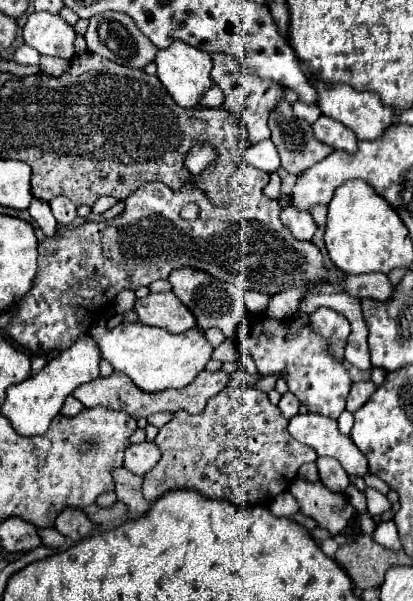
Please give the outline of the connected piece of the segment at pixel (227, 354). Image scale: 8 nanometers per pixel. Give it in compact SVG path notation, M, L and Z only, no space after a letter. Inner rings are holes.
M226 338L218 348L214 348L212 358L220 362L232 362L238 360L239 351L234 344L234 338Z

